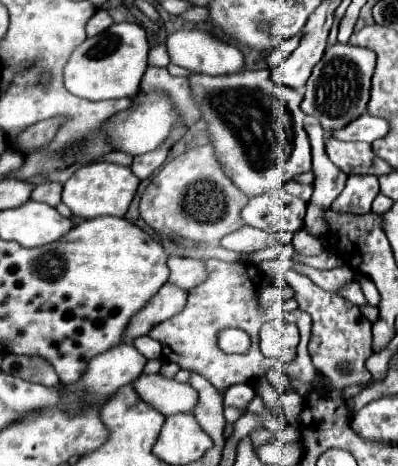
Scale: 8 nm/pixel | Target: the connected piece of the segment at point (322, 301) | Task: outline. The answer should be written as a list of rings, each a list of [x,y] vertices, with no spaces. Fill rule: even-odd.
[[[285,271],[283,281],[295,291],[295,301],[299,303],[299,309],[307,311],[313,319],[313,331],[309,341],[313,365],[335,383],[349,383],[353,379],[353,367],[355,367],[355,385],[365,385],[371,379],[371,373],[365,367],[365,361],[371,357],[371,323],[363,319],[359,307],[341,297],[319,291],[319,287],[311,283],[311,279],[303,279],[303,275],[295,271]],[[349,351],[355,351],[355,357]],[[339,363],[347,363],[351,373],[341,373]]]

